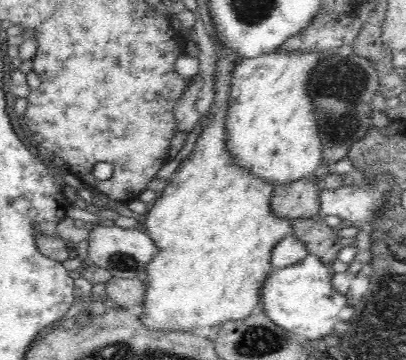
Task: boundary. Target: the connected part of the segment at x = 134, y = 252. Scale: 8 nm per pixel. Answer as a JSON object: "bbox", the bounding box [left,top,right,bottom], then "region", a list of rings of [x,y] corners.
{"bbox":[88,224,157,278],"region":[[[98,224],[89,232],[88,254],[90,261],[112,273],[114,278],[145,278],[145,265],[156,255],[157,248],[142,229],[121,228]]]}

